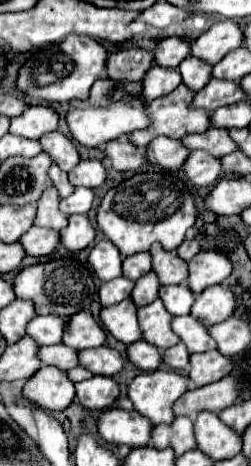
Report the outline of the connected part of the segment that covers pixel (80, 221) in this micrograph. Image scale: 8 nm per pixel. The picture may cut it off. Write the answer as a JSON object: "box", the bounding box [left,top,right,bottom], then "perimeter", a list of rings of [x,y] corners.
{"box":[60,214,96,252],"perimeter":[[[72,214],[70,224],[64,230],[60,230],[60,238],[68,250],[72,250],[72,252],[84,250],[88,244],[94,242],[96,228],[92,226],[92,222],[86,214]]]}

